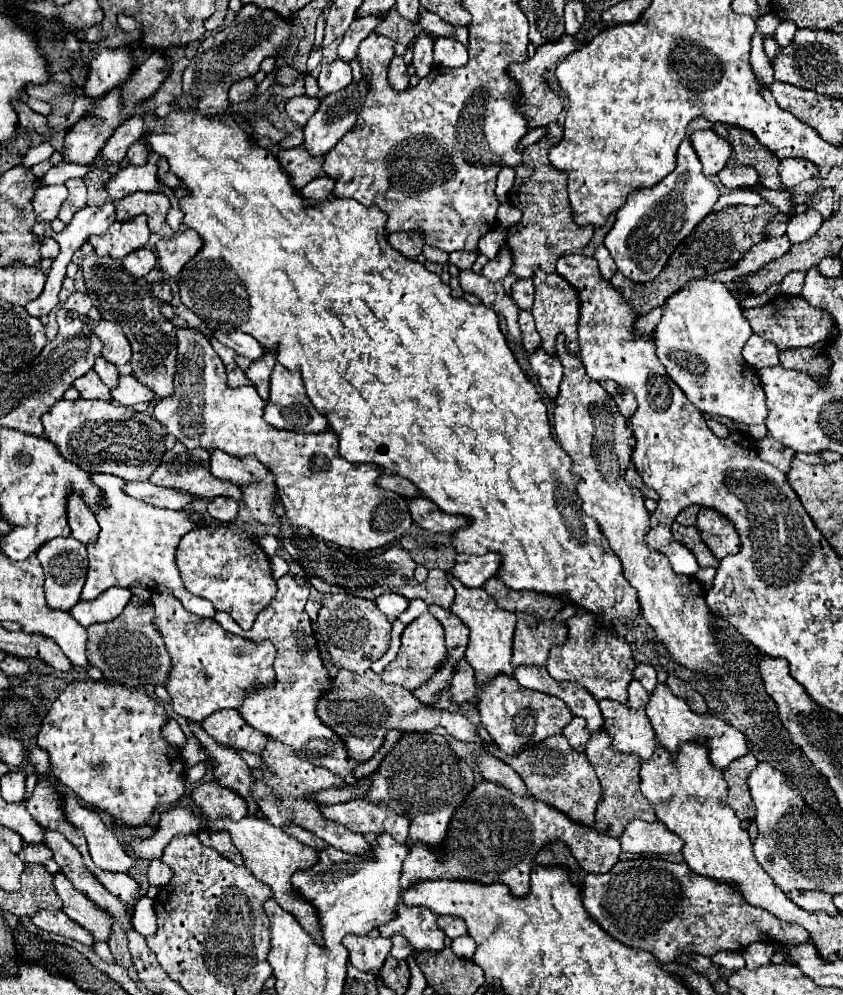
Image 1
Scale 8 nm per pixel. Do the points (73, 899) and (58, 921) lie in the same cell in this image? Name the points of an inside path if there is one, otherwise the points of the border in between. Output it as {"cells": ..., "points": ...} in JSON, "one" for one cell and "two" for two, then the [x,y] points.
{"cells":"two","points":[[62,909],[72,920],[74,920],[74,922],[77,922],[80,926],[82,926],[82,928],[85,928],[93,936],[94,943]]}

